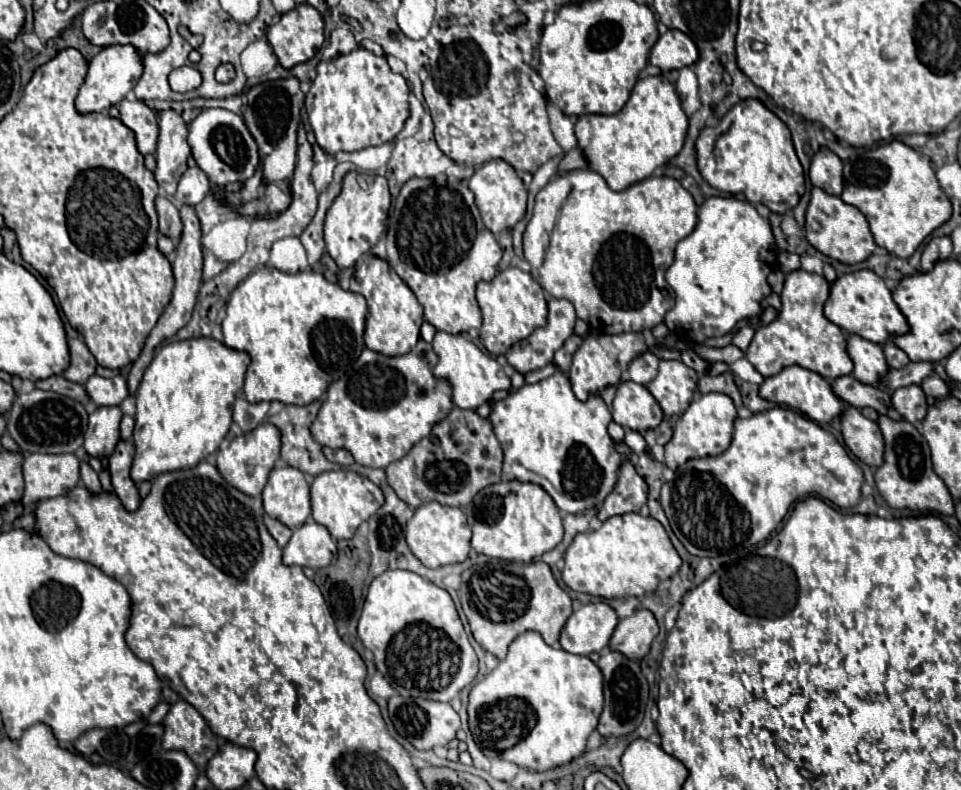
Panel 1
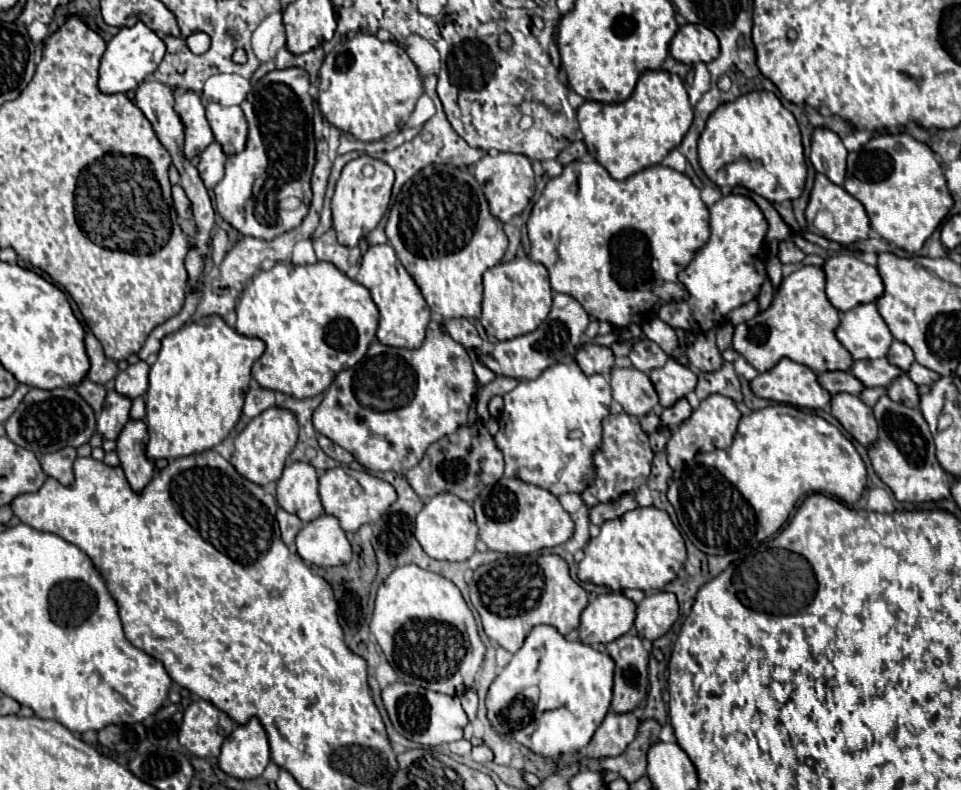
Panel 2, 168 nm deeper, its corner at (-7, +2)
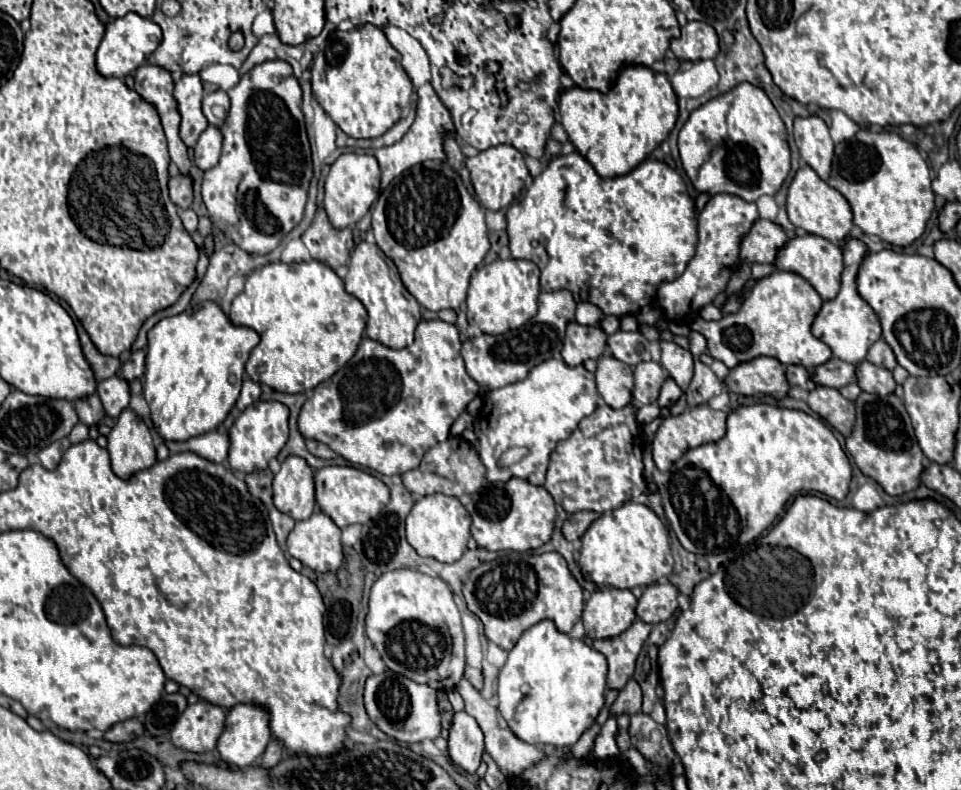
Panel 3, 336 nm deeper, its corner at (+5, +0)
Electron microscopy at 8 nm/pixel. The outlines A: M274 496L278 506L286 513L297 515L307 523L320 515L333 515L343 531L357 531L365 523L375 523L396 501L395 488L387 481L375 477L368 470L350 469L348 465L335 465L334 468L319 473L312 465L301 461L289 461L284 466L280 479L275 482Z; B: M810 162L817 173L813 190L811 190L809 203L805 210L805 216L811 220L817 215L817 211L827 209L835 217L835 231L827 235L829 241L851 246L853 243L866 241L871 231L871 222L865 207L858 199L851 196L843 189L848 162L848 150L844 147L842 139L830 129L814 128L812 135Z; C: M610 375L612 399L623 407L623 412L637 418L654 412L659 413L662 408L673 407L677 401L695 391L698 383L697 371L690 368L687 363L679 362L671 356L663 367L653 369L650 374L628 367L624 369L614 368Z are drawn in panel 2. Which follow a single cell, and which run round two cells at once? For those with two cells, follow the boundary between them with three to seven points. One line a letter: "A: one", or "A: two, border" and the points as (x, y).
A: two, border (319, 473), (317, 476), (317, 491), (324, 513)
B: two, border (817, 174), (824, 174), (835, 184), (841, 186)
C: two, border (648, 374), (648, 379), (656, 392), (661, 408)

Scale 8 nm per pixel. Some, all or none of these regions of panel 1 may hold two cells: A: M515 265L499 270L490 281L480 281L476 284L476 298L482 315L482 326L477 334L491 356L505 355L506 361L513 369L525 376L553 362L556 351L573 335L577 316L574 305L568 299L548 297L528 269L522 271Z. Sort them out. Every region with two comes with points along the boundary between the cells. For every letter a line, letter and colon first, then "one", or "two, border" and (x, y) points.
A: two, border (548, 297), (545, 323), (518, 340), (505, 354)

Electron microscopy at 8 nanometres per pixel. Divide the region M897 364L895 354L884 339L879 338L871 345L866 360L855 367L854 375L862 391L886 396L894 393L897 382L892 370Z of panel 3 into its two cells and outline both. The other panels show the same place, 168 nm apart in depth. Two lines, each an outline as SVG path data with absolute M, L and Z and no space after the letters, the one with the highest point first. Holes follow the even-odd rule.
M879 338L878 341L875 341L875 343L871 345L866 360L889 371L892 371L896 365L898 365L891 347L889 347L887 342L882 338Z
M867 360L856 365L854 375L857 385L862 391L880 396L894 393L896 385L898 385L893 378L892 371L874 365Z

